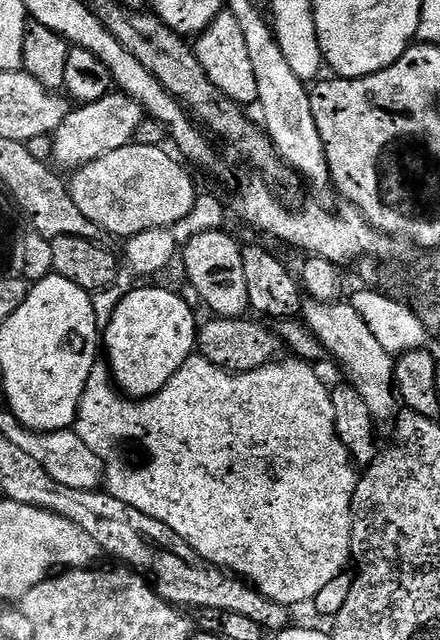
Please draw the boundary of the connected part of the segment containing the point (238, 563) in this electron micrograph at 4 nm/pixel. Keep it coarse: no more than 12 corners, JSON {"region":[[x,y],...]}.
{"region":[[307,360],[98,363],[106,492],[266,599],[353,560],[358,469]]}

